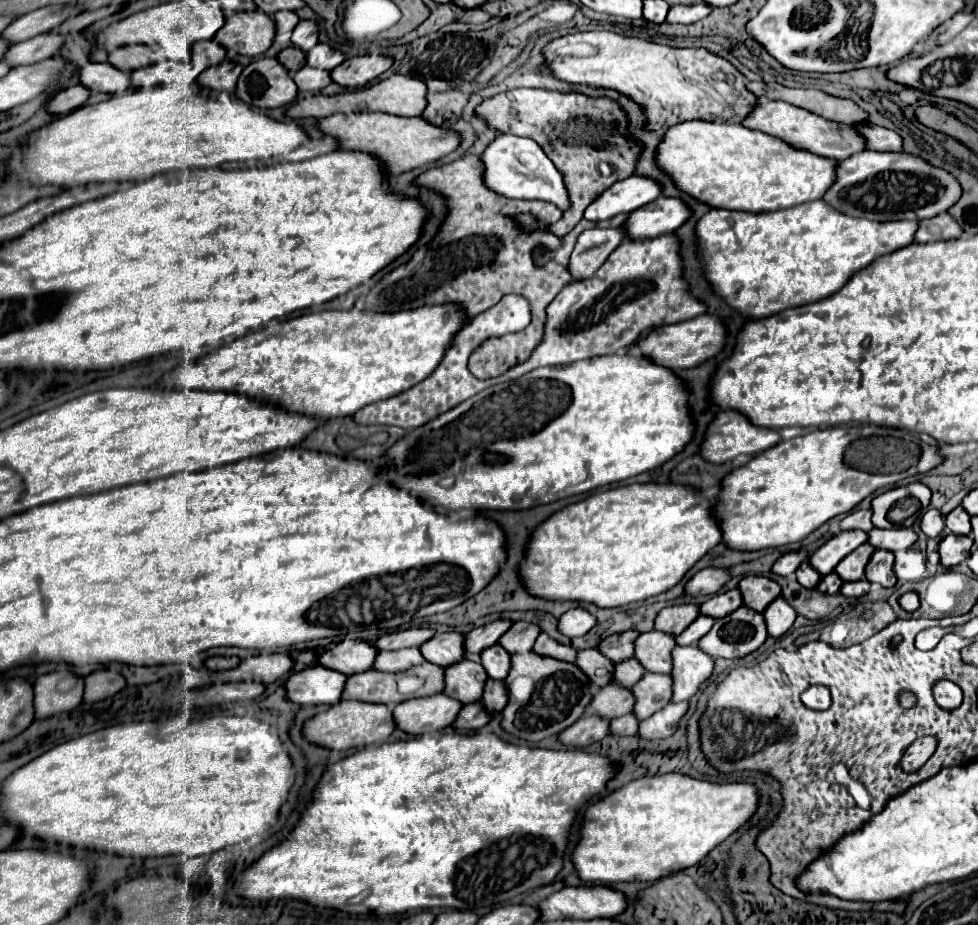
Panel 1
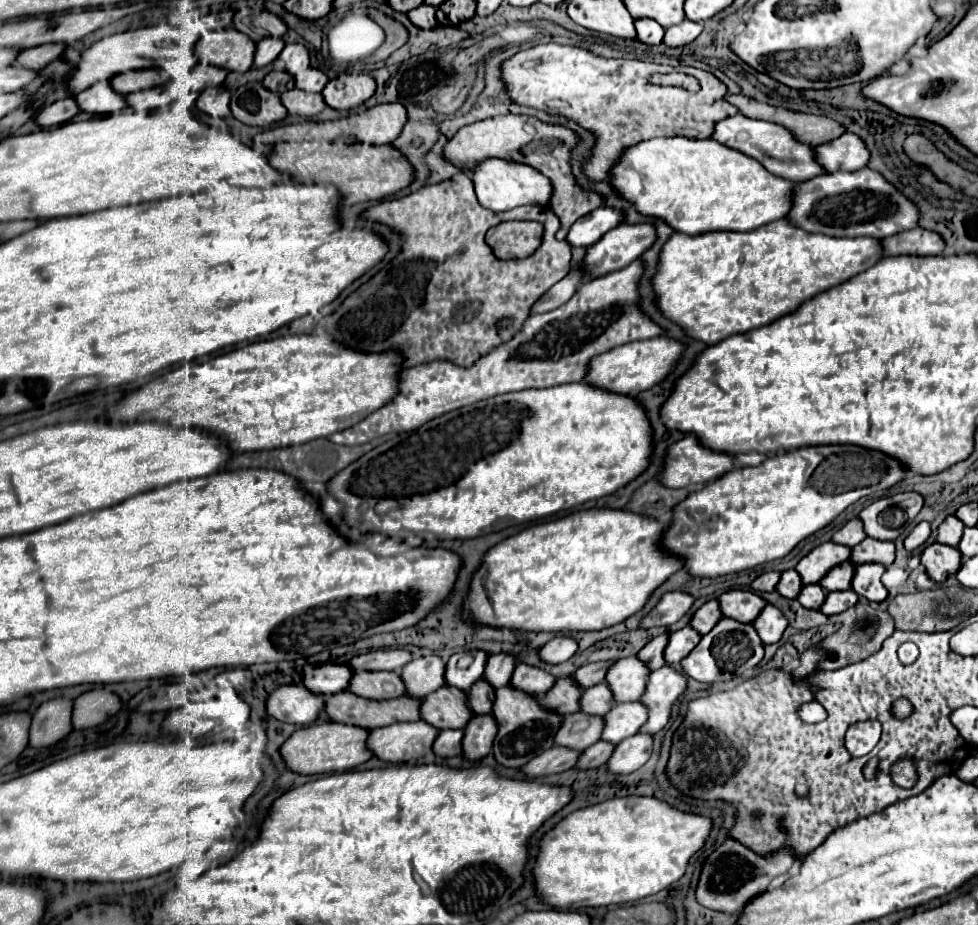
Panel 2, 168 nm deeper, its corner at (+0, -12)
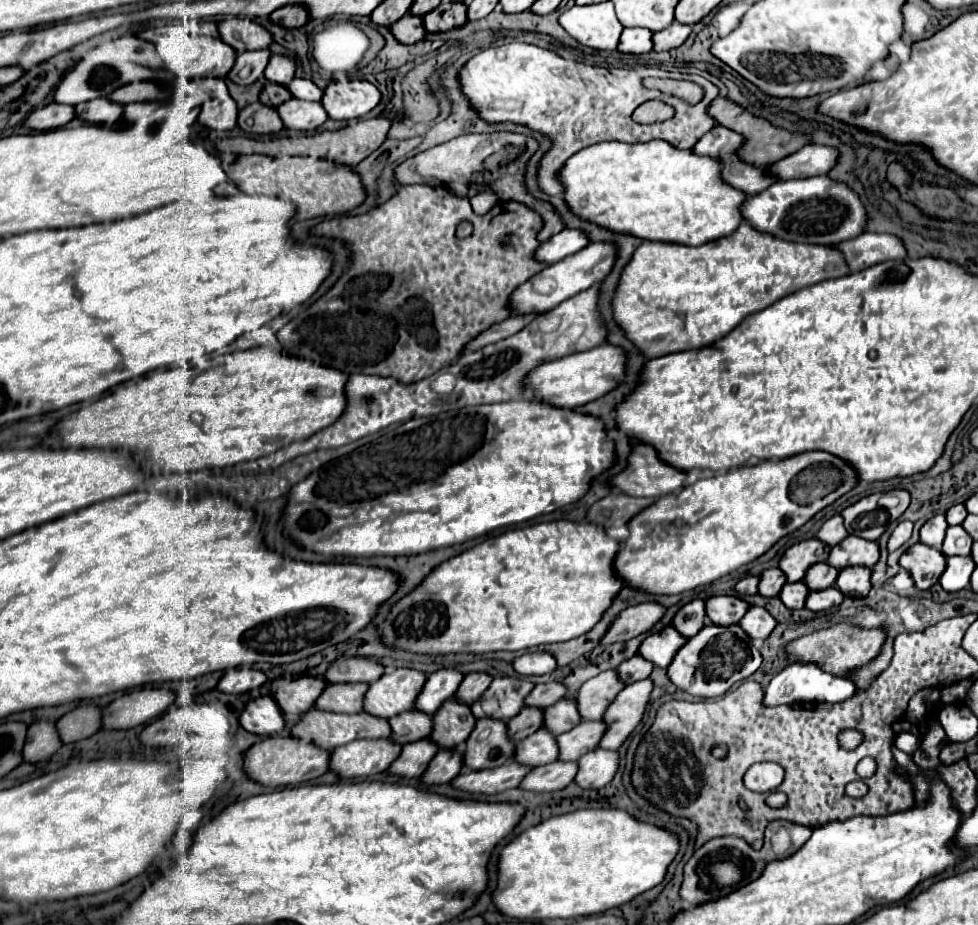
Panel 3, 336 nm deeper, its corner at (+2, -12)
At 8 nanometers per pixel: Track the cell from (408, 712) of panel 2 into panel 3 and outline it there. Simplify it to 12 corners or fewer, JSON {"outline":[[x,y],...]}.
{"outline":[[308,710],[292,728],[334,750],[392,734],[386,718]]}

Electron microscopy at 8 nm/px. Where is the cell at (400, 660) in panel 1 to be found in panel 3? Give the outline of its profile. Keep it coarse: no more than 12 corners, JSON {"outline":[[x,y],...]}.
{"outline":[[328,684],[318,710],[356,714],[364,710],[370,684]]}

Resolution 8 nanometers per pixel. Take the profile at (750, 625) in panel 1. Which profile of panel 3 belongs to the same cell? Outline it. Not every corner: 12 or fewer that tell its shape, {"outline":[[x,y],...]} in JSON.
{"outline":[[708,622],[668,666],[692,696],[716,698],[762,664],[740,626]]}

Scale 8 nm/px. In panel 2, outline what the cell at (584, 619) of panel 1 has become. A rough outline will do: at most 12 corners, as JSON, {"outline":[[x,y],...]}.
{"outline":[[558,636],[542,646],[542,662],[562,664],[576,650],[572,638]]}

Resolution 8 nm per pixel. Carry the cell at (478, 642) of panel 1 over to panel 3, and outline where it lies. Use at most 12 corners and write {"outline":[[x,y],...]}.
{"outline":[[442,668],[428,676],[416,708],[436,712],[452,698],[462,672]]}

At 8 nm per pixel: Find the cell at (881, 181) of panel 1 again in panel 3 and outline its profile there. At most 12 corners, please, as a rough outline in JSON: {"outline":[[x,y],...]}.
{"outline":[[830,176],[776,182],[742,216],[782,240],[864,234],[866,206]]}

